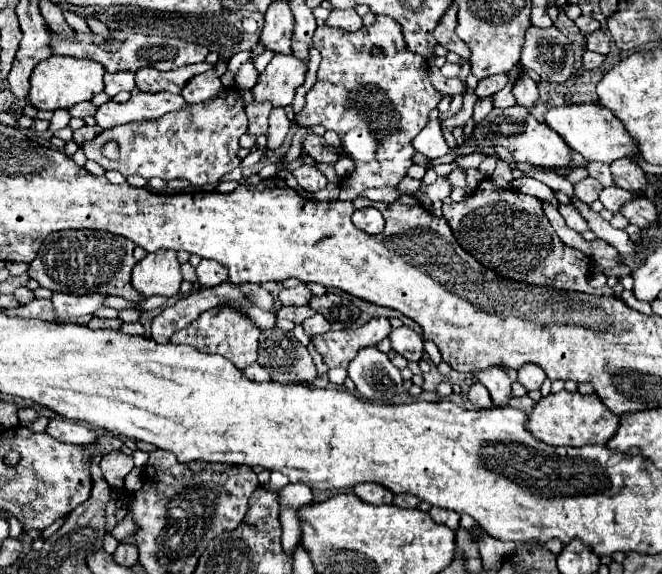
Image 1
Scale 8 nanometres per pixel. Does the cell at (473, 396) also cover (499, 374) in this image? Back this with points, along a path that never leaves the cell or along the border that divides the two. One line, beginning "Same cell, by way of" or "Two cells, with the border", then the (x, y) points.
Two cells, with the border (477, 382), (482, 383), (487, 388), (487, 391), (489, 391), (489, 395), (491, 396), (493, 406)

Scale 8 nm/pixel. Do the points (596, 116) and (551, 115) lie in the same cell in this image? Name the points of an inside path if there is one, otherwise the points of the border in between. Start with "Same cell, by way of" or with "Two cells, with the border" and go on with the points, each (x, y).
Same cell, by way of (574, 114)

